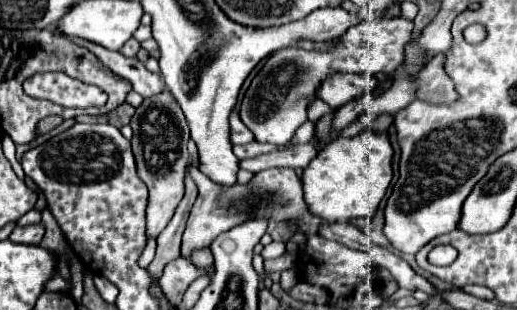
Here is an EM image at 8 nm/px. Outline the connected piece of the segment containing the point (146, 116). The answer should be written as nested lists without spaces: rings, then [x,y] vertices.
[[[165,90],[165,94],[143,100],[143,104],[135,110],[131,118],[133,128],[133,154],[137,164],[137,176],[145,182],[149,190],[147,204],[147,240],[157,238],[161,230],[173,218],[175,208],[179,206],[185,194],[185,168],[189,162],[187,142],[189,142],[189,126],[183,116],[183,110],[173,100],[173,96]]]

